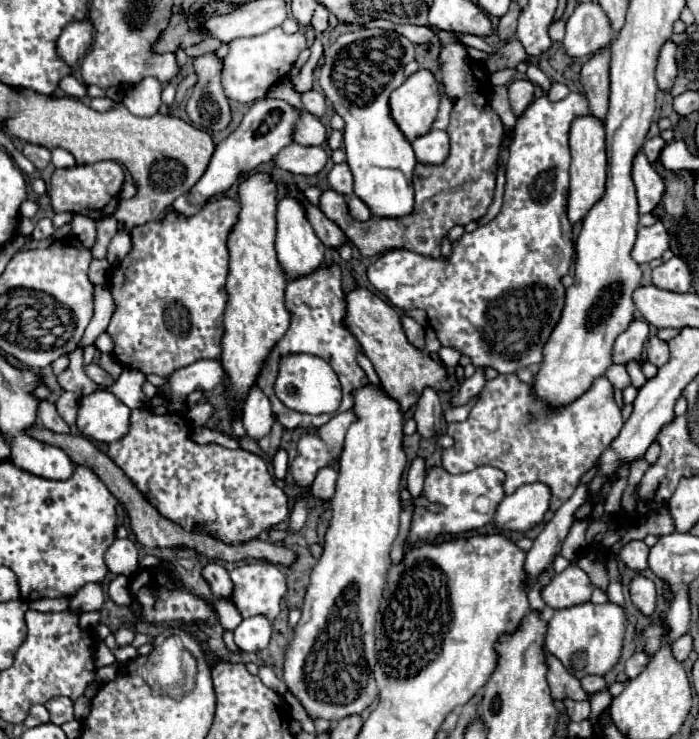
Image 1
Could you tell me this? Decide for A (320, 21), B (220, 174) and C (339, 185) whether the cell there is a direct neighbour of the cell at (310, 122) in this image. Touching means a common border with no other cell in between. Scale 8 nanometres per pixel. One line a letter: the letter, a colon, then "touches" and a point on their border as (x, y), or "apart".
A: apart
B: touches (295, 126)
C: apart

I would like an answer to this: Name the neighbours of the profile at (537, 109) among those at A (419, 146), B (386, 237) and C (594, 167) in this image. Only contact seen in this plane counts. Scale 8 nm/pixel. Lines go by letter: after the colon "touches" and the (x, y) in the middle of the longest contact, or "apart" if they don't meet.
A: apart
B: touches (412, 251)
C: touches (569, 171)

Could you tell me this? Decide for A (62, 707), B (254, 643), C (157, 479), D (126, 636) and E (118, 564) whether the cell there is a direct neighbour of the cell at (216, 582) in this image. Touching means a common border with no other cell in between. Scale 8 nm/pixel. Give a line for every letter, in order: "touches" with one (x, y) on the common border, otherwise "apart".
A: apart
B: apart
C: apart
D: apart
E: apart

